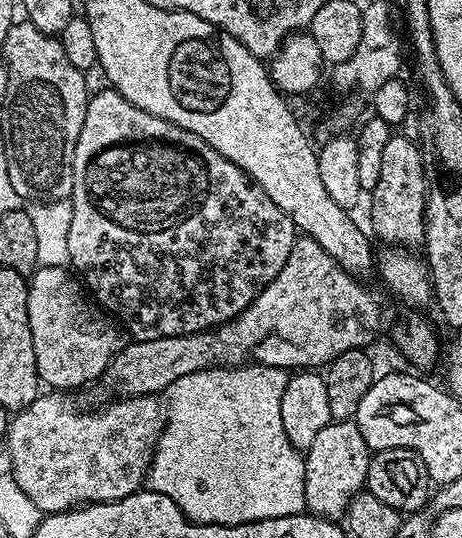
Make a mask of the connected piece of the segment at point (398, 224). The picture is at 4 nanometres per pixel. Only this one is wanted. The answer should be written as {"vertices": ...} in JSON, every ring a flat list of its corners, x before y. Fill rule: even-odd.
{"vertices":[[390,134,383,148,383,169,379,169,379,185,371,192,373,204,369,215,373,218,372,234,382,239,382,244,417,249,425,241,425,189,427,180,421,148,405,135]]}

